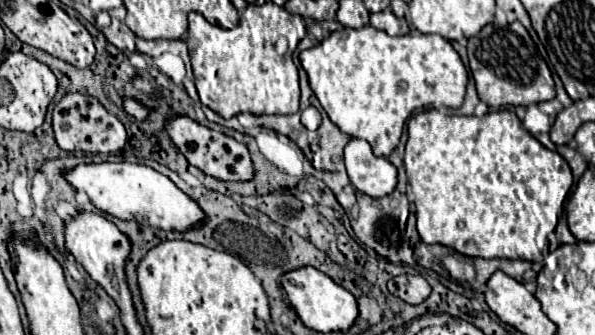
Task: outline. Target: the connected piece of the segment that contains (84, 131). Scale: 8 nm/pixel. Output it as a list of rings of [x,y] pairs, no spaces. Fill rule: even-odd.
[[[67,94],[55,104],[53,110],[53,130],[59,148],[67,152],[87,152],[87,154],[111,154],[127,144],[125,126],[109,114],[97,98],[85,94]]]

